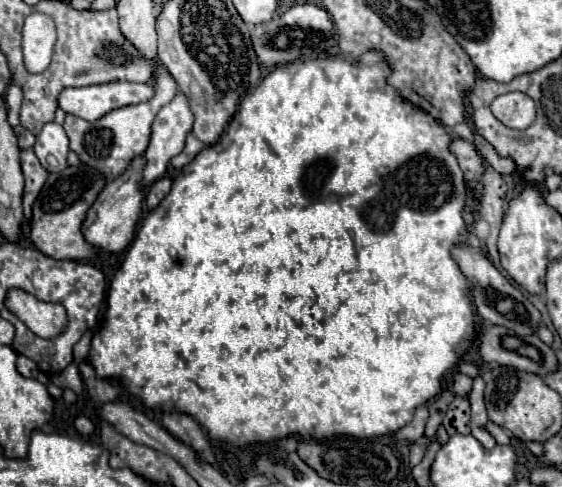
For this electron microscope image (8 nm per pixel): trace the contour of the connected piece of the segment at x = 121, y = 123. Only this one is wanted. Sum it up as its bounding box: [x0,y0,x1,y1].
[64,67,178,179]

